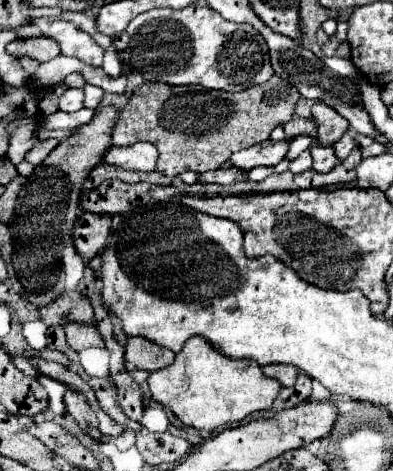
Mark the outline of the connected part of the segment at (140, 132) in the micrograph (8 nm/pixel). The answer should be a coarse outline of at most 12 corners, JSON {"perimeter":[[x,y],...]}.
{"perimeter":[[271,76],[243,92],[141,84],[115,146],[151,142],[165,176],[217,170],[293,118]]}

